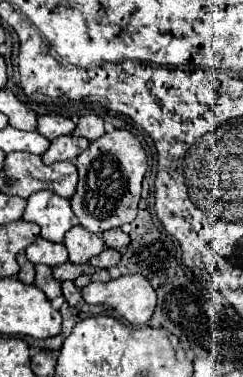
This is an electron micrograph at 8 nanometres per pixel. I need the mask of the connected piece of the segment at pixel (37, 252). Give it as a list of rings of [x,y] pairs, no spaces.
[[[37,237],[29,247],[27,247],[27,257],[31,263],[43,263],[49,267],[61,265],[67,261],[67,249],[63,243],[49,243]]]

